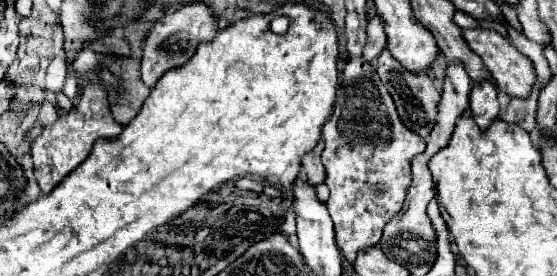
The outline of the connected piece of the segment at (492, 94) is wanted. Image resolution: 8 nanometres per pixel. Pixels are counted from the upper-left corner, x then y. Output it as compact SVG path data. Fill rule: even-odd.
M489 80L473 82L469 94L469 108L479 124L479 128L487 128L499 116L499 102L497 102L497 88Z

